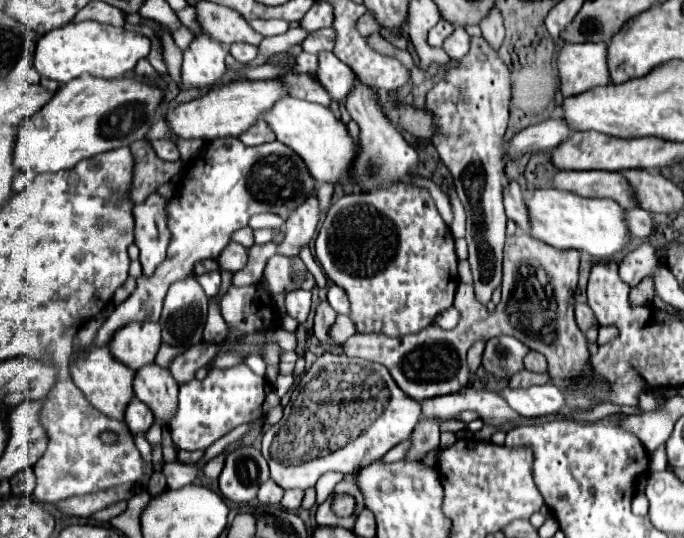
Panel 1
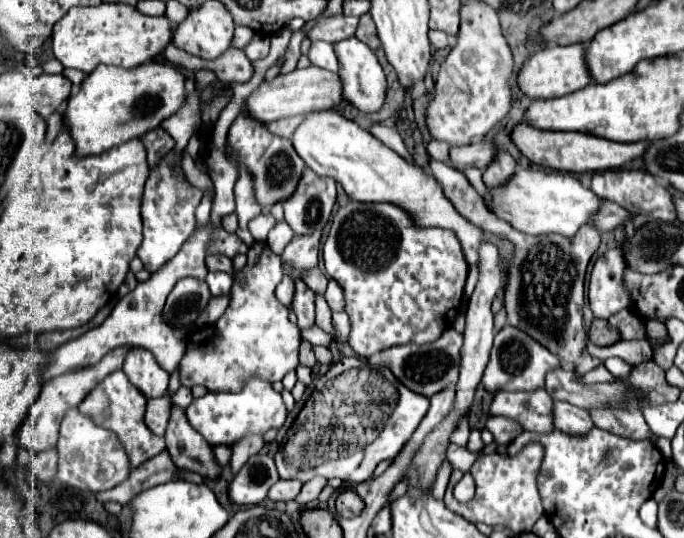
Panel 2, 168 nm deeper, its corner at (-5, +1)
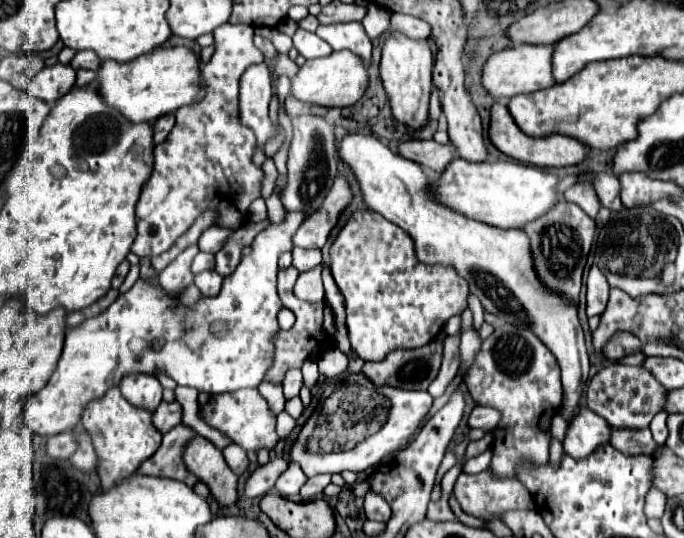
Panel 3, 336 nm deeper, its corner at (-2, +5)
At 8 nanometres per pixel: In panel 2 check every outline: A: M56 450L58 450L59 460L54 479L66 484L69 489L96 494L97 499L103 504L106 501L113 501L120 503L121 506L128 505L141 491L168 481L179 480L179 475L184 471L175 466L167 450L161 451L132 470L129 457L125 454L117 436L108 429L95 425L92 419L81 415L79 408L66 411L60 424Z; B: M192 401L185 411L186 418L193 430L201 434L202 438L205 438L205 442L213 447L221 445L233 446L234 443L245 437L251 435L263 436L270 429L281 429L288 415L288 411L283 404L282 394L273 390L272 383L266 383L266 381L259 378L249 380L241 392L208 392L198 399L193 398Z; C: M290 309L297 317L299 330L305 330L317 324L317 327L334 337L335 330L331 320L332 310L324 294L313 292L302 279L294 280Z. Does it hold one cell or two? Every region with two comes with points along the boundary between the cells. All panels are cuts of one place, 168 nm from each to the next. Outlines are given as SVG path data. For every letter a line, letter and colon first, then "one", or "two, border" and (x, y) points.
A: two, border (131, 469), (119, 484), (95, 493)
B: one
C: two, border (315, 292), (313, 301), (316, 323)

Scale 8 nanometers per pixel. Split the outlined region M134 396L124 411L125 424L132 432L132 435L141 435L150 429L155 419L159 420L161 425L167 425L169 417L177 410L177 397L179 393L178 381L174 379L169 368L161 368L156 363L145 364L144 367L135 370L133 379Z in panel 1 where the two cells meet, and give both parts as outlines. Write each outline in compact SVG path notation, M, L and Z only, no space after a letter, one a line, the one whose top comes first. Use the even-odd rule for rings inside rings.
M156 363L145 364L135 370L133 379L134 395L150 407L155 419L167 425L169 417L177 410L179 393L178 381L169 368L161 368Z
M134 395L126 406L123 421L128 425L132 435L141 435L150 429L151 424L155 421L155 416L150 407Z

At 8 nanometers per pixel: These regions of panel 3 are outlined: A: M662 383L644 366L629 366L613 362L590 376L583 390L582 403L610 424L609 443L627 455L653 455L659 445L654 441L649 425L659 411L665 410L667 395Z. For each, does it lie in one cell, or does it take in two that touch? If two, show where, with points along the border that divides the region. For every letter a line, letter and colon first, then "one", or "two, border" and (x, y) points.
A: two, border (648, 427), (645, 426), (638, 429), (626, 427), (611, 428)

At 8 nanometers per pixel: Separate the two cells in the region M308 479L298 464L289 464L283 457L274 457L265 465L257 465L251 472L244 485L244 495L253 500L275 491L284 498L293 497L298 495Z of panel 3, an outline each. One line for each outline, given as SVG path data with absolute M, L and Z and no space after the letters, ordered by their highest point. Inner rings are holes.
M274 457L265 465L257 465L244 485L245 497L253 500L255 497L264 497L268 492L274 491L278 477L287 467L289 461L283 457Z
M289 464L286 471L278 477L274 491L284 498L293 497L298 495L300 488L308 479L309 477L306 477L304 470L298 464Z

